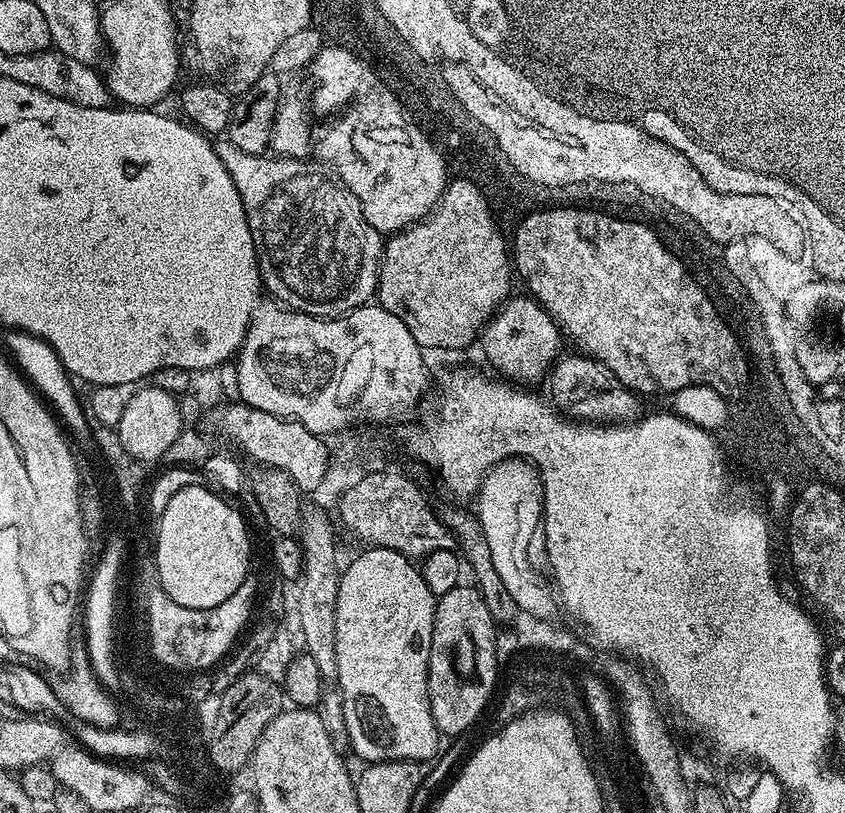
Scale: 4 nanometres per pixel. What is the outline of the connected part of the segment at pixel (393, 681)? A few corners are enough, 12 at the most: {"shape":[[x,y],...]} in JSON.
{"shape":[[394,549],[343,569],[336,661],[361,761],[441,751],[437,597]]}

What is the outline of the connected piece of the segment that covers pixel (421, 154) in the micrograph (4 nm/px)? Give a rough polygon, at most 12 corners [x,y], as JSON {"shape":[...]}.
{"shape":[[324,46],[316,124],[271,151],[327,164],[381,234],[440,203],[450,172],[377,69]]}

